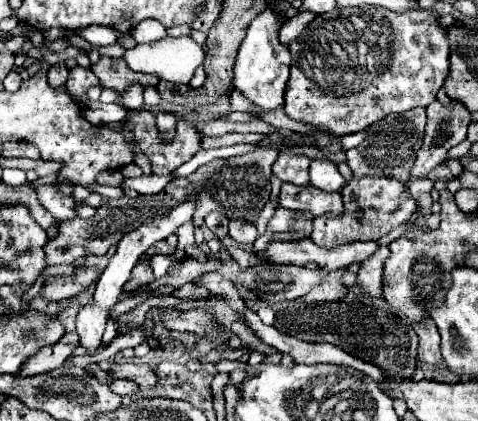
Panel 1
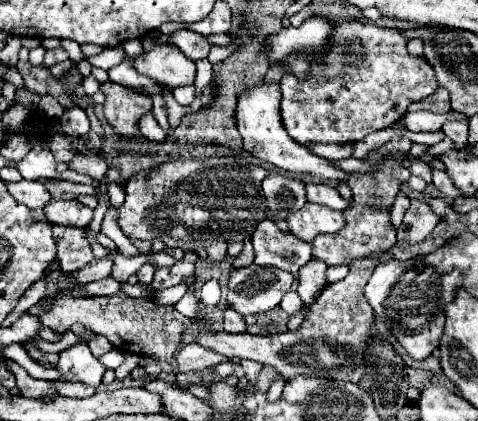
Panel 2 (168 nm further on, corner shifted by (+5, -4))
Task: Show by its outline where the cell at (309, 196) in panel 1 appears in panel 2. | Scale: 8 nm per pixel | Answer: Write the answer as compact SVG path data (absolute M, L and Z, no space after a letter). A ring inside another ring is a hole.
M310 202L304 204L300 212L292 212L292 216L288 216L286 222L290 230L306 242L310 242L318 234L332 234L344 228L344 216L340 210L332 210Z

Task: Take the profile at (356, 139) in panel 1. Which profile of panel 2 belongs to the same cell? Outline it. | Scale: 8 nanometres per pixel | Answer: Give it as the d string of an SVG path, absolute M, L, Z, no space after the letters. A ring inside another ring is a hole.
M450 110L445 114L435 114L429 111L408 112L404 118L405 127L411 132L430 132L442 128L444 122L460 118L460 113Z

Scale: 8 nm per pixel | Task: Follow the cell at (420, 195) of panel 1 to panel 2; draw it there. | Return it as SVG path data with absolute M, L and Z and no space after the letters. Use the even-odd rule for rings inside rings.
M412 200L410 208L404 214L404 220L398 228L398 244L410 246L422 242L438 224L438 216L422 200Z

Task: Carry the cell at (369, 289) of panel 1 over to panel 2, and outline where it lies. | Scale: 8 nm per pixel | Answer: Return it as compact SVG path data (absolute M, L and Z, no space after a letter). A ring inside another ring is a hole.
M388 254L388 256L382 256L380 260L372 260L372 258L352 260L348 276L340 282L328 284L322 290L320 298L310 306L310 314L294 332L266 334L266 336L252 336L248 332L228 334L224 330L212 332L212 330L204 330L204 326L210 322L200 320L202 328L196 334L196 342L208 350L214 350L224 358L248 358L260 364L268 364L286 380L292 380L294 376L304 374L304 376L322 376L322 378L334 378L334 380L360 382L364 376L366 338L372 336L374 332L372 330L374 314L368 300L364 300L364 286L368 282L368 276L374 272L376 264L390 258L392 256Z

